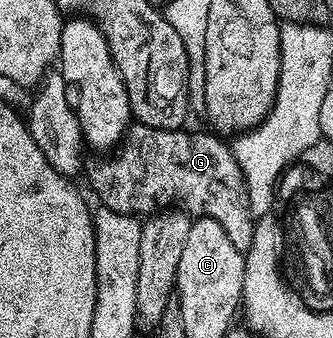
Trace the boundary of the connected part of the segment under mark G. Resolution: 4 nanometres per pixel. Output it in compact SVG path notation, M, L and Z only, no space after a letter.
M133 122L129 126L128 130L124 132L123 139L120 140L118 146L109 154L107 157L109 159L96 159L87 164L86 176L88 175L88 183L90 186L96 190L96 195L101 204L105 207L109 207L111 210L117 211L120 214L133 215L141 213L140 211L148 211L147 213L152 213L157 210L156 203L160 203L164 198L172 199L176 198L181 208L189 216L192 217L203 217L206 219L213 219L218 221L218 225L222 225L222 229L226 229L226 237L230 237L230 242L234 244L234 249L239 251L247 252L252 244L252 238L254 237L254 216L252 214L252 208L248 206L248 186L244 183L244 174L242 169L238 165L238 161L232 155L232 148L226 142L223 143L221 136L216 133L211 133L212 135L207 135L204 131L188 131L189 129L181 129L178 131L167 131L166 129L154 129L150 125L145 123Z

